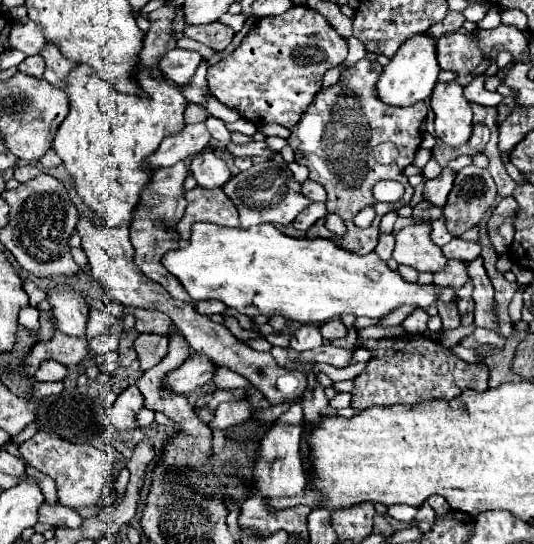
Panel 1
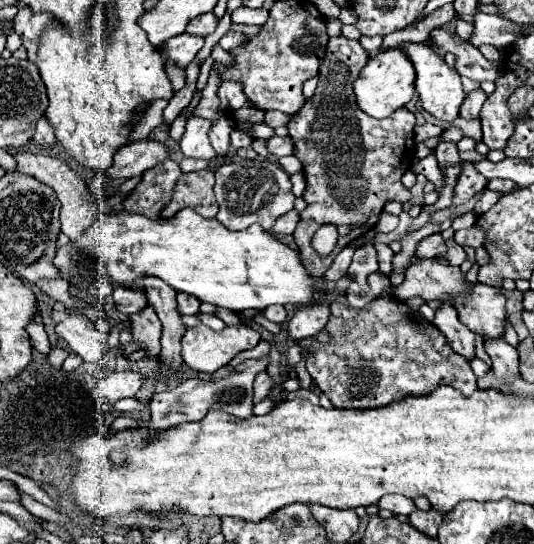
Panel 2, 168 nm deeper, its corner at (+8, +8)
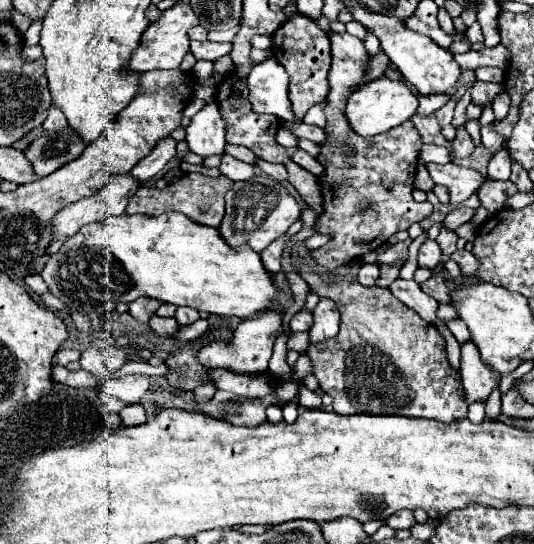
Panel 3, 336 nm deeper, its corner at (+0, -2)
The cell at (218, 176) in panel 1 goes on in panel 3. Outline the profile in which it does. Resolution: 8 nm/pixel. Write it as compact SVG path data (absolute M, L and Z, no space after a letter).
M208 103L192 117L190 125L186 127L186 141L190 151L200 157L224 155L224 131L226 125L220 117L218 103Z

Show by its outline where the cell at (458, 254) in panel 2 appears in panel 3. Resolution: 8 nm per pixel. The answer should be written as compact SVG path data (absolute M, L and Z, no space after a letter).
M440 229L440 235L438 235L438 239L436 239L436 243L440 245L440 249L442 249L442 253L446 255L446 257L450 257L454 251L456 251L456 239L458 239L458 235L456 233L450 233L448 229Z

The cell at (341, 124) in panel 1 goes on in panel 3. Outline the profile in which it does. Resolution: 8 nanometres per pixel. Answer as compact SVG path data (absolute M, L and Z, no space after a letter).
M330 33L330 41L330 93L324 107L326 141L320 145L318 153L318 161L324 165L324 173L318 175L324 197L324 211L316 219L318 233L330 235L330 241L310 253L318 267L328 273L356 257L376 251L396 231L404 231L412 223L418 223L432 213L432 205L428 201L416 203L412 199L412 183L416 177L418 153L422 147L422 137L418 135L414 123L406 121L392 131L380 133L376 137L362 137L354 133L344 115L344 107L348 103L348 97L360 87L360 83L364 83L370 55L364 49L364 43L348 33Z

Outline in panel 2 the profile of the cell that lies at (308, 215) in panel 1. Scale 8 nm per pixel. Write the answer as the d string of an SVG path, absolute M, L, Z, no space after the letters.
M292 209L292 211L288 211L286 215L282 215L282 217L272 225L270 233L272 233L272 235L280 235L280 233L288 235L288 233L294 233L294 229L296 229L298 221L300 221L298 211L294 211L294 209Z

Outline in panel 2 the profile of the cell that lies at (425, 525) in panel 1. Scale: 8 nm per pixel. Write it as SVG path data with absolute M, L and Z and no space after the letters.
M388 495L388 497L382 497L380 503L378 503L378 507L380 509L388 509L394 515L406 515L406 517L416 509L414 501L408 499L408 497L404 497L404 495Z

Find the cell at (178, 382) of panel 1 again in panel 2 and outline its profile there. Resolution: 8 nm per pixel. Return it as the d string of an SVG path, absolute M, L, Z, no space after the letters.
M196 325L192 329L186 329L182 337L182 359L184 363L194 371L206 371L214 373L216 369L228 365L240 351L252 349L260 341L260 333L252 329L250 325L226 325L222 331L212 331L206 325Z

